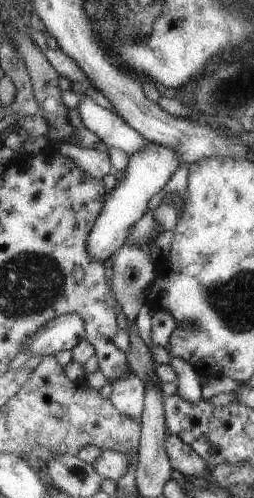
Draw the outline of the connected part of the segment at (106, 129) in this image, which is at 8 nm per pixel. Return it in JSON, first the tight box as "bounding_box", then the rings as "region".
{"bounding_box":[73,86,148,157],"region":[[[76,86],[73,90],[78,91],[78,94],[85,93],[82,102],[76,106],[82,124],[106,146],[118,148],[130,157],[132,153],[138,153],[148,143],[138,131],[129,127],[114,111],[102,109],[94,101],[88,99],[85,86]]]}

